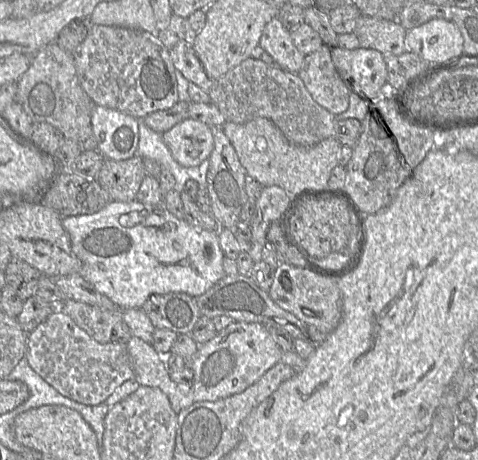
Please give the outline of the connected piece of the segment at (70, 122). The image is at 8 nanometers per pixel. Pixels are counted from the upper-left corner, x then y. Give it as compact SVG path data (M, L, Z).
M50 43L31 56L29 68L17 80L16 101L33 122L45 122L58 129L65 139L83 143L93 135L91 112L95 104L79 84L72 52Z

